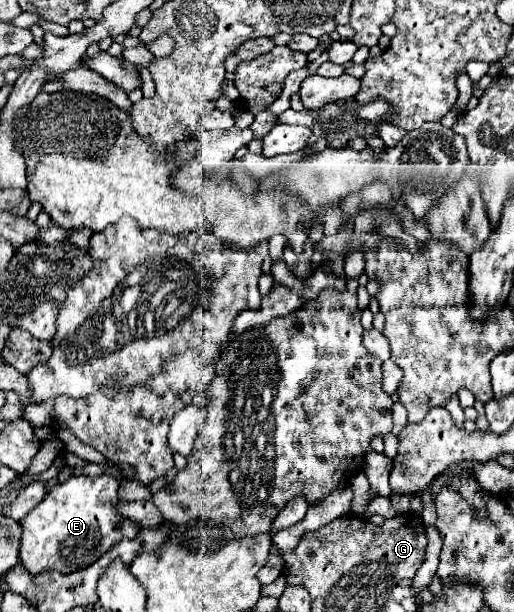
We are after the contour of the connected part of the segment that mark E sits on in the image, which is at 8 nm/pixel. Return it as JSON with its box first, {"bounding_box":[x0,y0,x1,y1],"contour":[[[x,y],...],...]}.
{"bounding_box":[21,475,139,573],"contour":[[[73,475],[63,483],[57,483],[51,487],[47,497],[21,521],[21,565],[29,573],[41,573],[41,571],[61,571],[61,573],[73,573],[79,569],[85,569],[87,565],[95,563],[103,553],[107,553],[115,543],[121,539],[133,539],[139,533],[139,525],[131,519],[123,517],[117,511],[117,503],[121,501],[119,491],[121,481],[113,475],[99,475],[99,477],[87,477],[87,475]]]}

